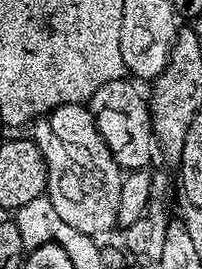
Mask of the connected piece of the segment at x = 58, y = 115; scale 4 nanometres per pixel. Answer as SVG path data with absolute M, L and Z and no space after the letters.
M84 104L61 105L58 109L52 109L32 122L31 140L37 144L43 159L47 163L47 179L49 188L47 196L51 199L51 207L63 218L63 223L75 227L91 238L100 238L100 233L111 230L117 224L117 212L119 211L119 187L123 170L117 165L115 158L108 149L107 143L101 138L96 119L89 107Z

